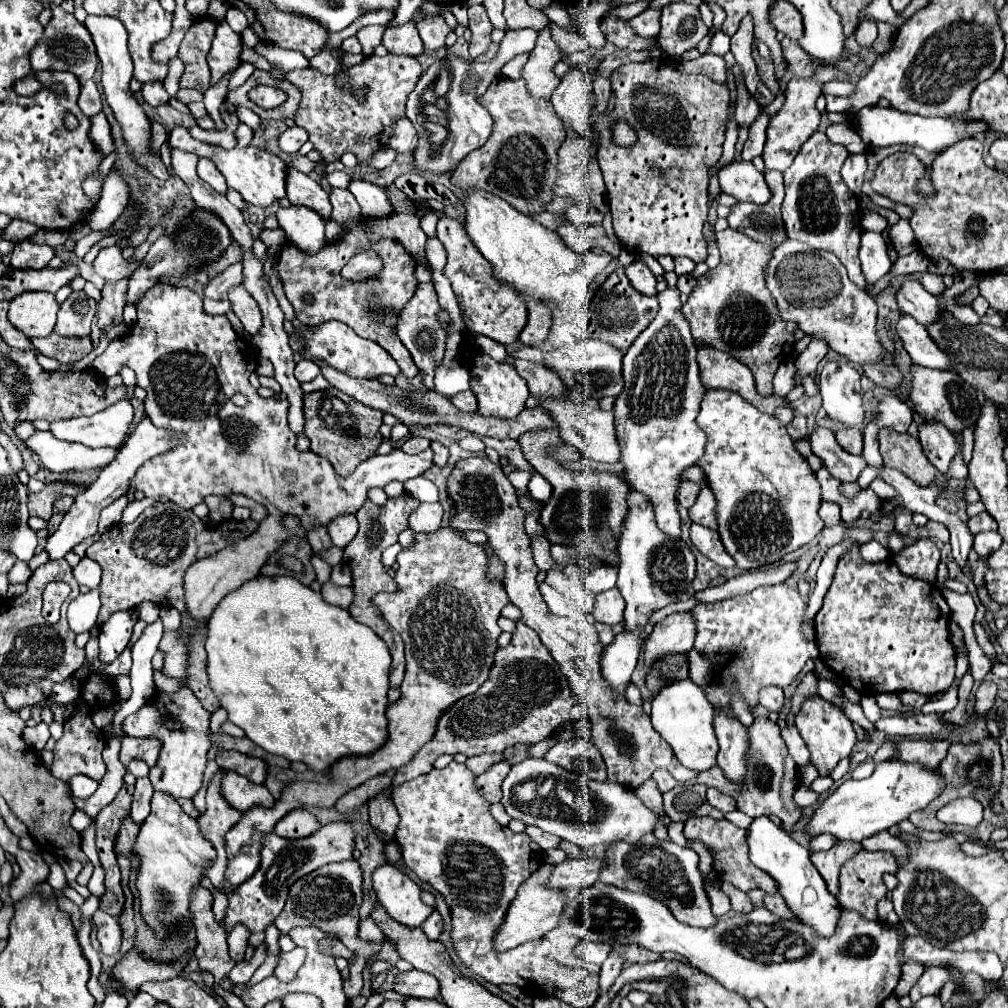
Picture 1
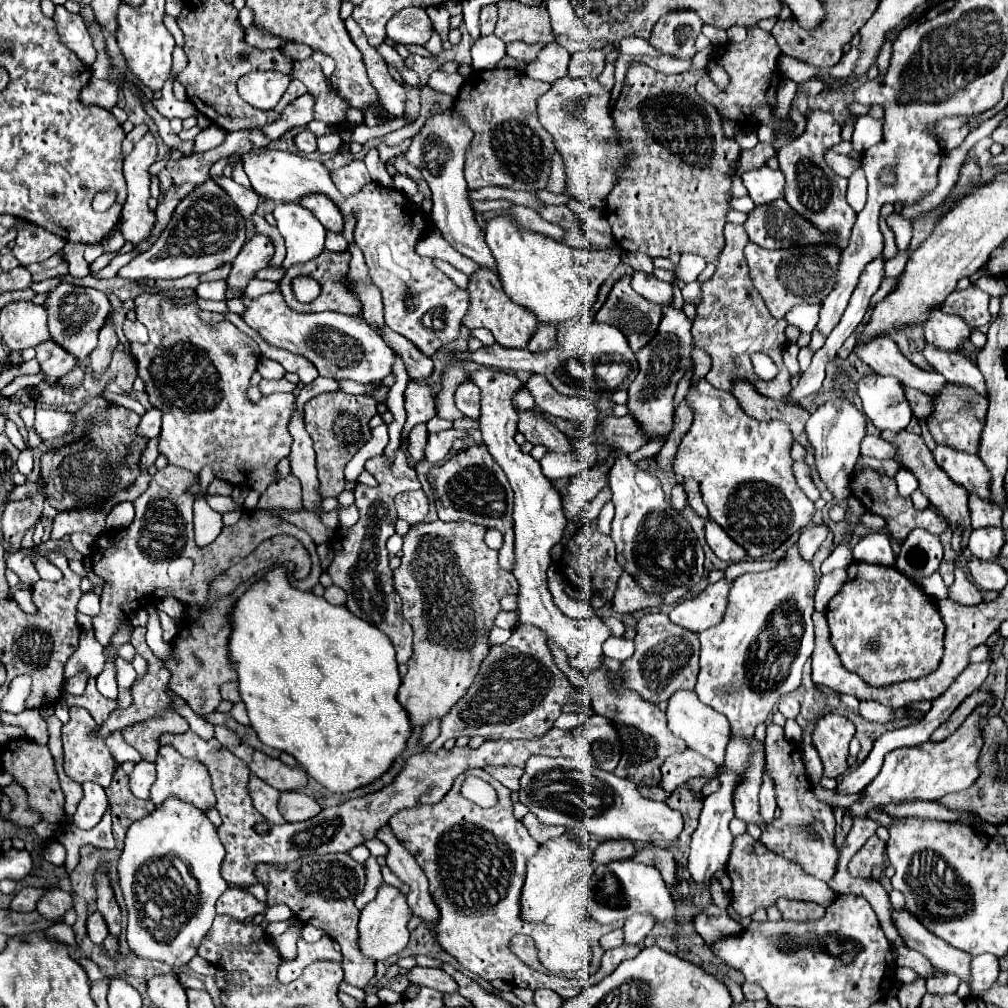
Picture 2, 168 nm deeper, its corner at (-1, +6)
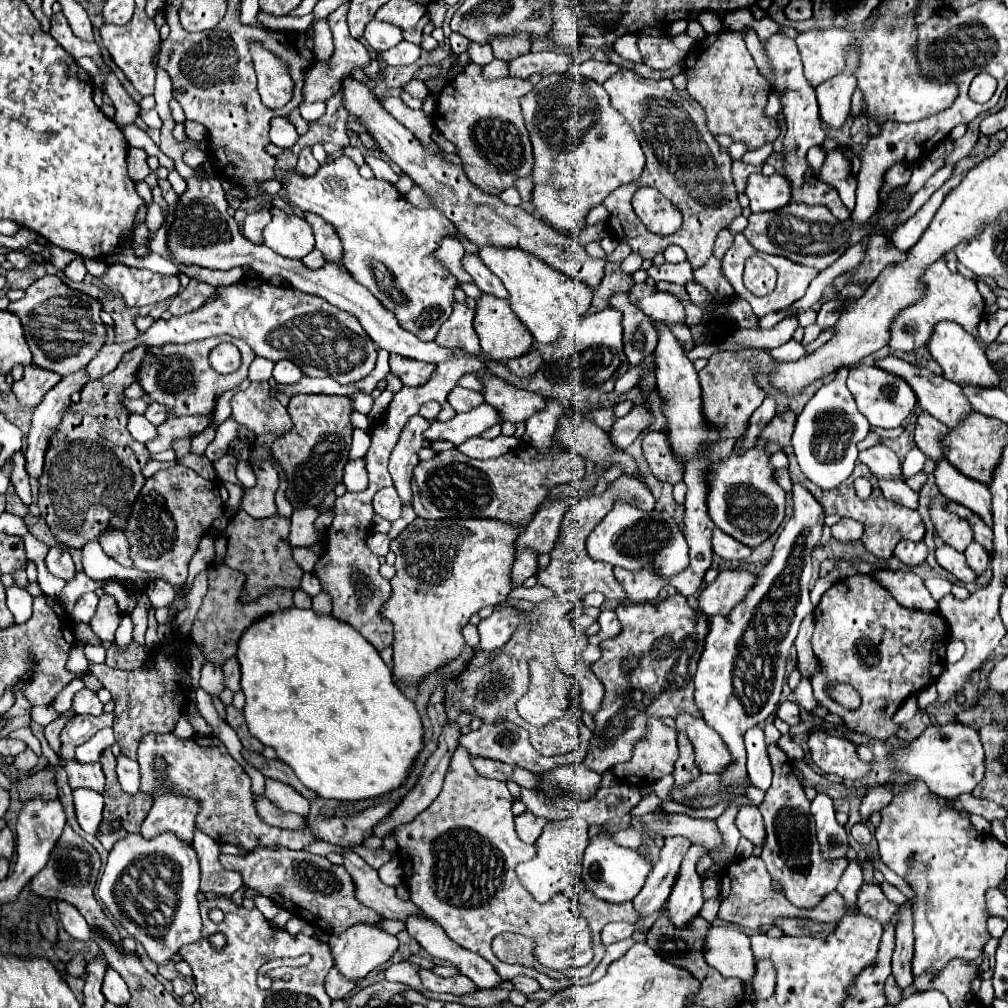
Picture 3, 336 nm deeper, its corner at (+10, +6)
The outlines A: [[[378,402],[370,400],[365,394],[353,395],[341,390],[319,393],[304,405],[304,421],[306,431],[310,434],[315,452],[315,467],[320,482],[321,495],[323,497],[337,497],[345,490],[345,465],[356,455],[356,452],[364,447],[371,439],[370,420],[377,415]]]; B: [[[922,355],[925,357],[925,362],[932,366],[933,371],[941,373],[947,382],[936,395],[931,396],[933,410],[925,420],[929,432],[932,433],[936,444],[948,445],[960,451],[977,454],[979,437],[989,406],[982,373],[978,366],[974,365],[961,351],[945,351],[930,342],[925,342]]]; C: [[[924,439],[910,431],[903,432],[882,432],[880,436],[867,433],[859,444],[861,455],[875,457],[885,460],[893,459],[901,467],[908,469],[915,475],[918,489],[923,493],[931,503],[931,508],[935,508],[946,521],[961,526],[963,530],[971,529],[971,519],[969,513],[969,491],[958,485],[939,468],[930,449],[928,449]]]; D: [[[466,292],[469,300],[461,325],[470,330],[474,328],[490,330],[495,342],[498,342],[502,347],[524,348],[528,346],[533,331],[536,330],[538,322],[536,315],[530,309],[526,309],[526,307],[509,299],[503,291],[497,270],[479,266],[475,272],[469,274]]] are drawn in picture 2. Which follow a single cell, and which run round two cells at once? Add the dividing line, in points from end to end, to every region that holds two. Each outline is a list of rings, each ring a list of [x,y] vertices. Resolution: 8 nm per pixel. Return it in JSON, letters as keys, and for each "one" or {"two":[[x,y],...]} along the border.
{"A":"one","B":{"two":[[947,382],[969,385],[986,396]]},"C":{"two":[[878,436],[892,445],[894,449],[893,458]]},"D":"one"}

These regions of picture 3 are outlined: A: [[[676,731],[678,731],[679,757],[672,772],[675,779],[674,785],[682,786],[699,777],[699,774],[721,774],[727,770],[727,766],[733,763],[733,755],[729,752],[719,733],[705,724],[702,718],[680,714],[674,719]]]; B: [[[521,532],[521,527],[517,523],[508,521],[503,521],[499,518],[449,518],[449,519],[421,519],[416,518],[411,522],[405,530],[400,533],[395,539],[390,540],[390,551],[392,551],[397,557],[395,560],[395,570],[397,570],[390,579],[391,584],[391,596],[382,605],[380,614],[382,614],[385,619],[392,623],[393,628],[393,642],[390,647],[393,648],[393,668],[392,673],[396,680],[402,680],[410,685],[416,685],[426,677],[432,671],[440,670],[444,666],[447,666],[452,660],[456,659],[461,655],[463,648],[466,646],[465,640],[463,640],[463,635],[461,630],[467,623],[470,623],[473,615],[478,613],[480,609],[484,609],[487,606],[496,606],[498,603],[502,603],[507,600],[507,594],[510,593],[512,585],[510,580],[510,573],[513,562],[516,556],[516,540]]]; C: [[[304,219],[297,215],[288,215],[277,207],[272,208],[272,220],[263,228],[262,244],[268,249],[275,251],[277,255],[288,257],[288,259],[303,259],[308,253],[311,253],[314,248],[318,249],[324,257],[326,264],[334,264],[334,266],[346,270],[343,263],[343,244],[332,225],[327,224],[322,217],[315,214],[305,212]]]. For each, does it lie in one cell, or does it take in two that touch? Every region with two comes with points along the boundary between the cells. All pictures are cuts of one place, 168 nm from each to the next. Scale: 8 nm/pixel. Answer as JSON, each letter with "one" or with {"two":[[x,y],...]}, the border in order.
{"A":{"two":[[678,732],[682,730],[688,737],[693,747],[695,766],[700,773]]},"B":"one","C":{"two":[[304,218],[310,226],[315,247]]}}

